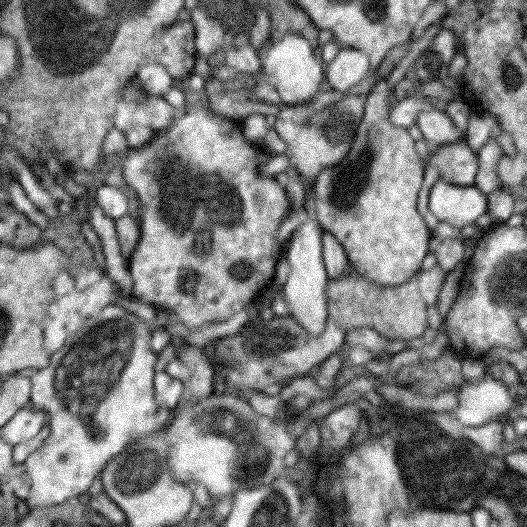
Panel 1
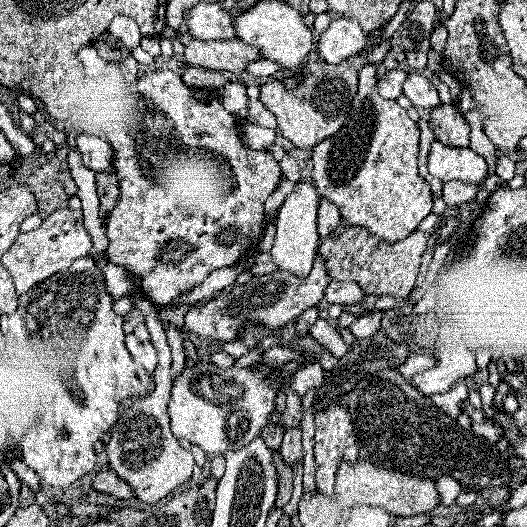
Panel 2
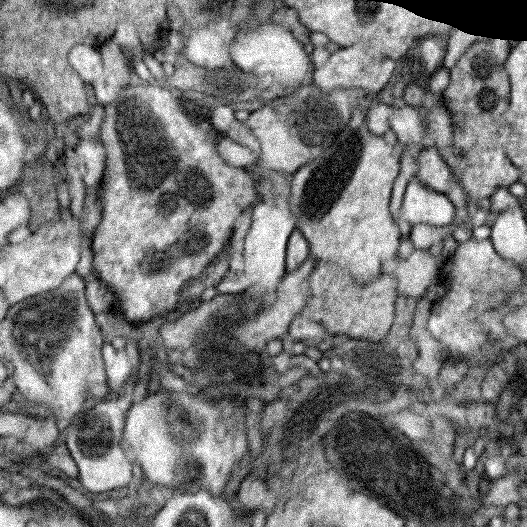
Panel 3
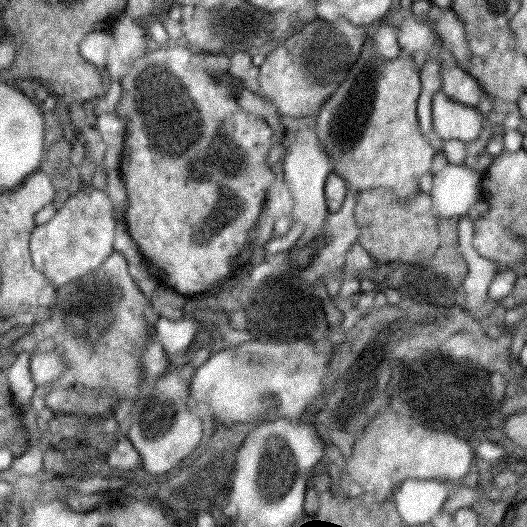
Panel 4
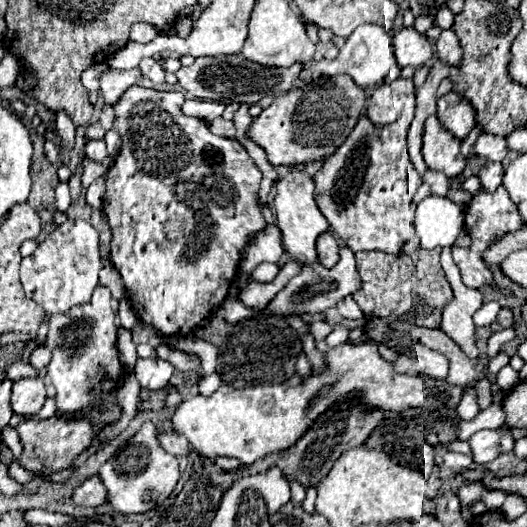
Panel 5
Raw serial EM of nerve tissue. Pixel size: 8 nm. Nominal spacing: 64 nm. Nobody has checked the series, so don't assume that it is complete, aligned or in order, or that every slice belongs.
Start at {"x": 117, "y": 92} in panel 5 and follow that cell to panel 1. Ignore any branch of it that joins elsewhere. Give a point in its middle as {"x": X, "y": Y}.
{"x": 137, "y": 136}

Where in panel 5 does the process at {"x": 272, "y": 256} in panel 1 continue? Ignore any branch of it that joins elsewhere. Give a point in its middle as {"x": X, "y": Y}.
{"x": 168, "y": 155}

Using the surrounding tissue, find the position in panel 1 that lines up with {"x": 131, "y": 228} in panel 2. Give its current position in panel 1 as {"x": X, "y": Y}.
{"x": 153, "y": 268}

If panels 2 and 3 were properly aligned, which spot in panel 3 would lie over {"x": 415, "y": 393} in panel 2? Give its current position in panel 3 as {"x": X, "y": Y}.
{"x": 398, "y": 433}

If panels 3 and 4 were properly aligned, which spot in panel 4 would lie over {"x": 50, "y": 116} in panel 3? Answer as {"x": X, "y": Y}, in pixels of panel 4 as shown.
{"x": 65, "y": 105}

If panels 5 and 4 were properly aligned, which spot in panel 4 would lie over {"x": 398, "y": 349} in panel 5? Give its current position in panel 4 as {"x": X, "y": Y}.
{"x": 410, "y": 296}

